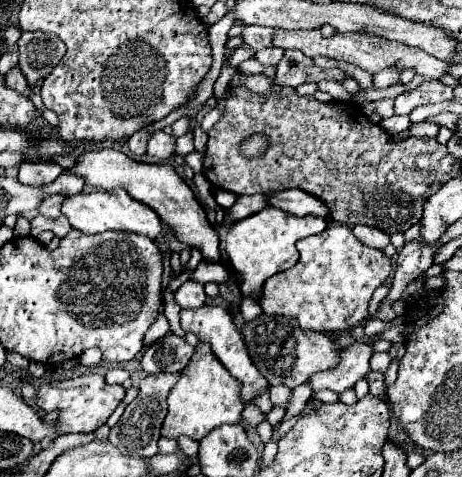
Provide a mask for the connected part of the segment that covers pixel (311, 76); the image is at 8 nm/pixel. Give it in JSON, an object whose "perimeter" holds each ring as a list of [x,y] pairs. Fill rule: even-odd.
{"perimeter":[[[286,50],[282,60],[276,66],[276,82],[280,86],[298,86],[304,82],[320,82],[324,78],[332,78],[332,80],[342,80],[344,76],[348,76],[346,72],[338,70],[338,68],[330,68],[330,70],[322,70],[318,68],[308,56],[304,56],[300,50]]]}

